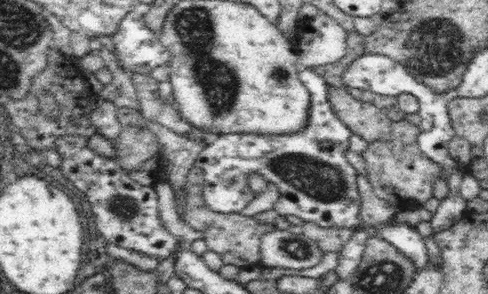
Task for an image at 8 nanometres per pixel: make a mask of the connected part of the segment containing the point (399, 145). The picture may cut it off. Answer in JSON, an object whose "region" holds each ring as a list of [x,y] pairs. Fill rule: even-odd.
{"region":[[[405,119],[393,121],[390,138],[387,141],[369,143],[367,150],[361,153],[366,166],[366,176],[379,197],[393,203],[411,199],[417,204],[423,204],[435,195],[433,183],[439,179],[444,180],[444,170],[418,148],[419,131],[417,125]]]}

